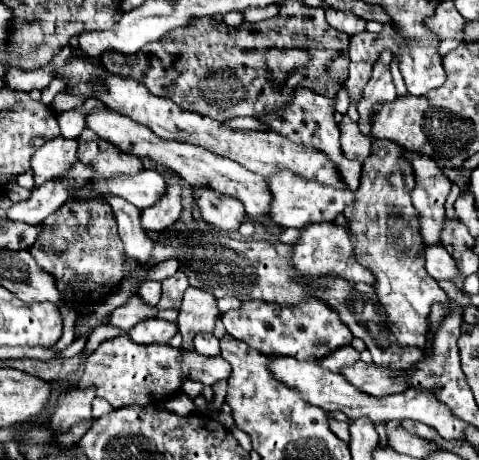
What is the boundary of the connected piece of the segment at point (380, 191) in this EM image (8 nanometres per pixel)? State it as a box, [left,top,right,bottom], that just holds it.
[346,140,446,346]

